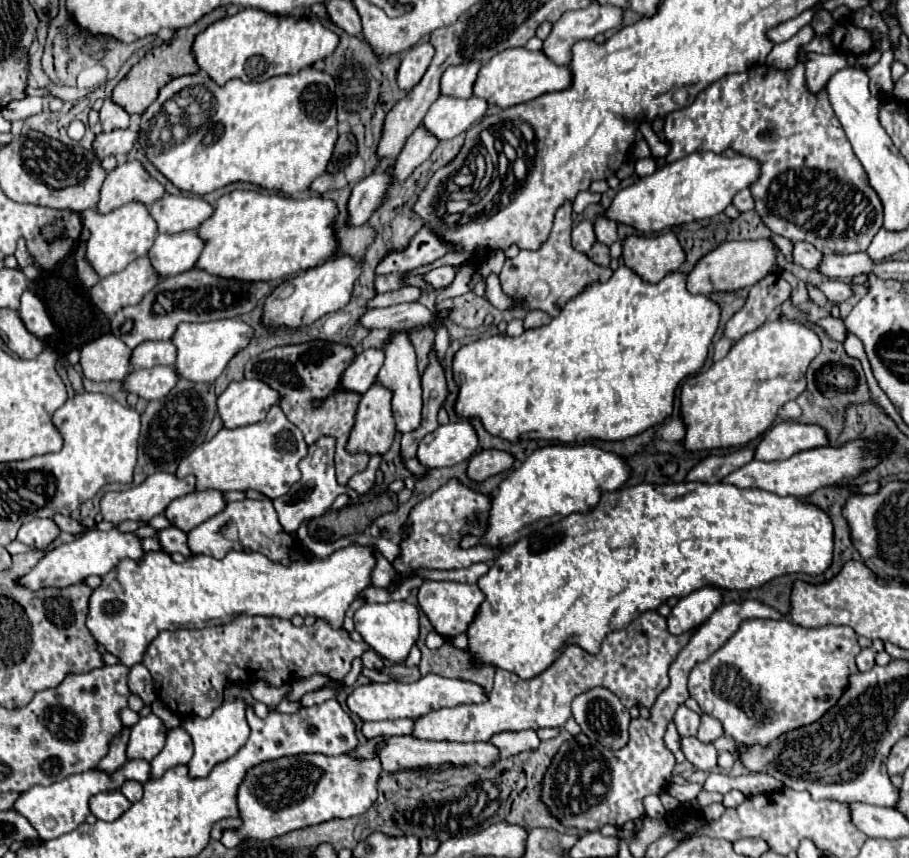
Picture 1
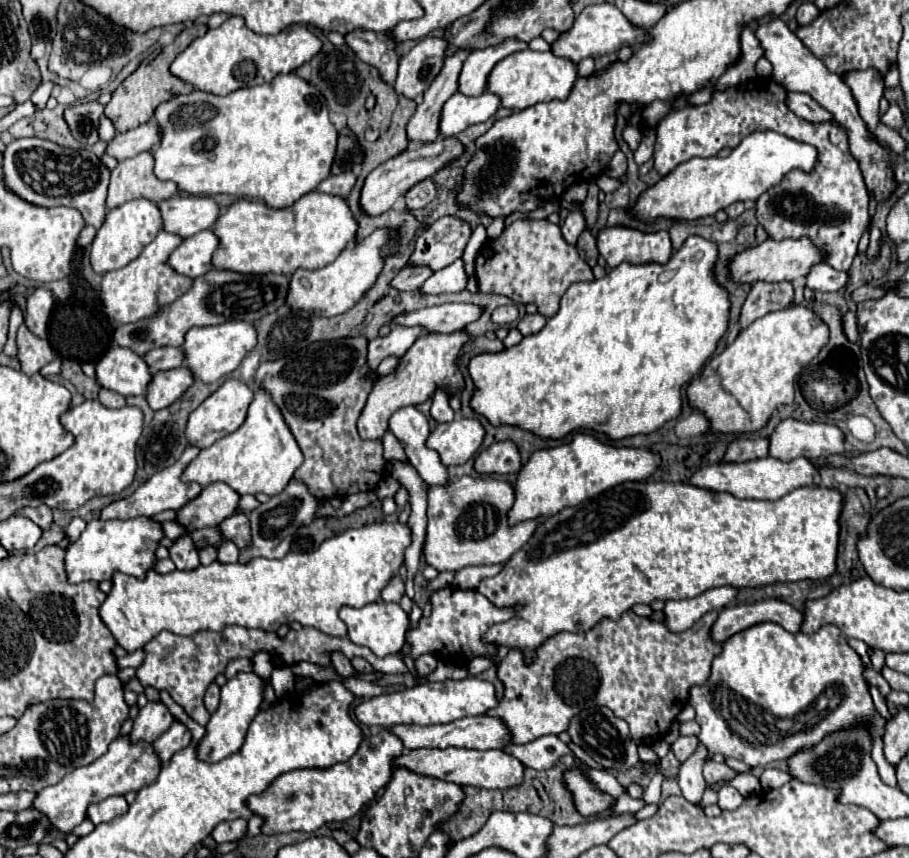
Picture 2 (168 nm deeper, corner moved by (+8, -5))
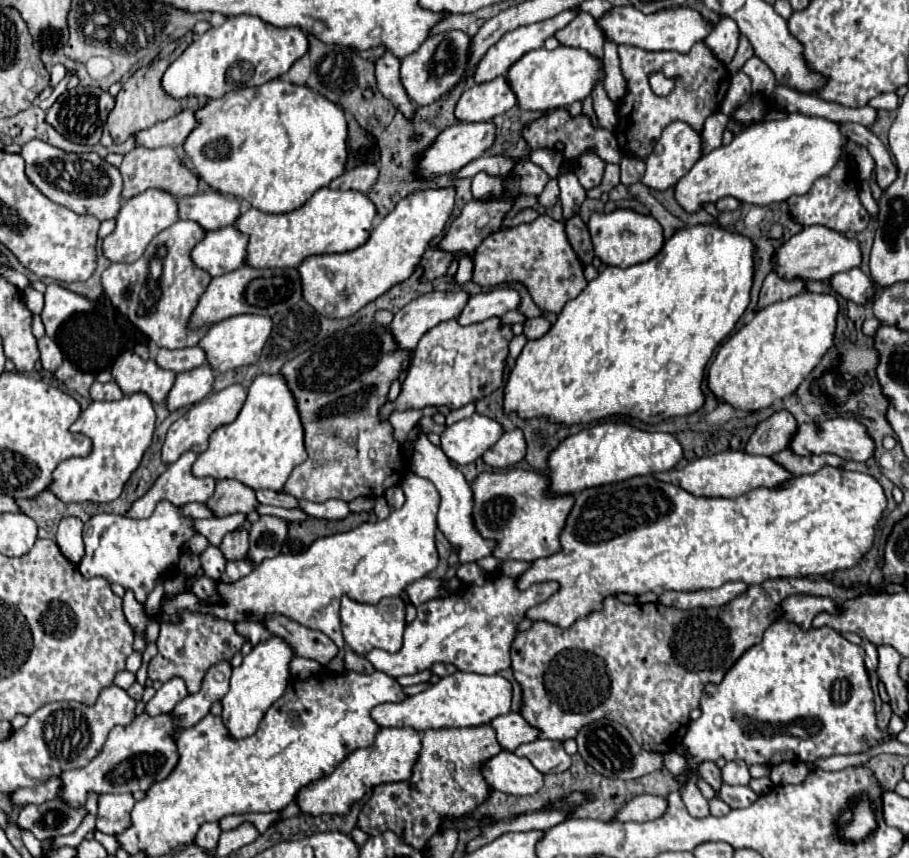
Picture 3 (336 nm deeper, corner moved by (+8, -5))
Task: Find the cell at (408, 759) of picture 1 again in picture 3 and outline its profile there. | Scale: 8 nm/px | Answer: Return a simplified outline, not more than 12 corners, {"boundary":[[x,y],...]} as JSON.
{"boundary":[[510,751],[492,757],[482,773],[490,787],[532,795],[544,775]]}

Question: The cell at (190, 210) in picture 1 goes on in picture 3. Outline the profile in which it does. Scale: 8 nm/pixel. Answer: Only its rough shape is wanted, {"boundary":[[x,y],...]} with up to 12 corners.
{"boundary":[[214,189],[180,197],[180,219],[234,225],[242,203]]}

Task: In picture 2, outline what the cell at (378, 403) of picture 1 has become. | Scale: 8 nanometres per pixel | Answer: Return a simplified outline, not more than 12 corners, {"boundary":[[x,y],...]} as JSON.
{"boundary":[[422,333],[378,377],[358,417],[362,439],[426,401],[444,377],[464,387],[456,357],[468,333]]}

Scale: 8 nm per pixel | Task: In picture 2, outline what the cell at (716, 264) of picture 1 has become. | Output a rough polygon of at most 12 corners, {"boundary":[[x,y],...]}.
{"boundary":[[766,239],[730,257],[734,283],[792,281],[826,257],[810,239]]}

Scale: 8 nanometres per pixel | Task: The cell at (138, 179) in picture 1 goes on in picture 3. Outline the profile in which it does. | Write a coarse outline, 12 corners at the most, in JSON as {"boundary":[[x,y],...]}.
{"boundary":[[174,147],[124,155],[124,199],[150,187],[196,195],[198,175]]}

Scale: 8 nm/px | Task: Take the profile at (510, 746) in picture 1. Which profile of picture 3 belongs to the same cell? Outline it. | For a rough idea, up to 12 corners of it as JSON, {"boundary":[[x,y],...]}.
{"boundary":[[562,741],[530,743],[532,765],[544,775],[564,773],[572,763]]}

